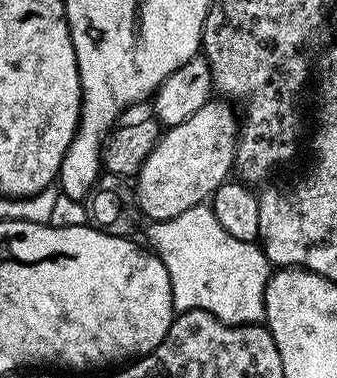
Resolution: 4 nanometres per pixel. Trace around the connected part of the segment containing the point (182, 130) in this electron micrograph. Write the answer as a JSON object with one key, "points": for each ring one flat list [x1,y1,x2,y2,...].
{"points":[[211,99,196,111,196,115,188,115,184,123,169,126,159,136,136,174,141,216,151,222,167,221,188,211,188,207,209,202,234,169,239,124,233,104]]}

